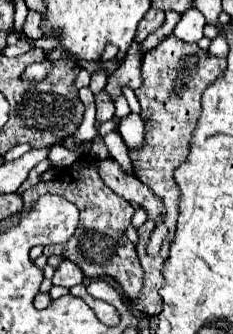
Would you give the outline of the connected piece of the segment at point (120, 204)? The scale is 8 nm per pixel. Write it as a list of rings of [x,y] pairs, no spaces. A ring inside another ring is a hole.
[[[75,162],[73,166],[65,168],[59,172],[57,178],[49,180],[49,182],[39,182],[31,188],[27,188],[23,192],[23,200],[25,204],[35,202],[35,198],[43,196],[43,194],[59,194],[63,198],[67,198],[69,202],[73,202],[79,208],[79,224],[75,228],[75,234],[63,242],[63,244],[53,244],[53,246],[45,246],[43,254],[51,256],[63,256],[65,260],[71,260],[73,264],[77,264],[85,278],[113,278],[119,286],[119,290],[129,298],[137,298],[139,290],[141,290],[141,282],[143,282],[143,268],[139,264],[137,252],[133,242],[129,242],[129,238],[123,234],[125,228],[131,224],[131,216],[133,216],[133,208],[127,200],[119,198],[113,190],[109,190],[103,180],[99,178],[99,174],[93,168],[81,166],[81,162]]]

